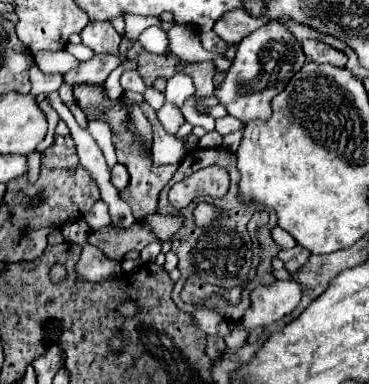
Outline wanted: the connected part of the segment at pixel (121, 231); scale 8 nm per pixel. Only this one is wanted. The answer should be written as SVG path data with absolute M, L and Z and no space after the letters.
M135 222L131 228L105 226L101 230L91 232L87 238L89 244L99 246L109 258L115 258L115 260L121 260L123 254L129 250L143 250L153 240L157 238L141 222Z

